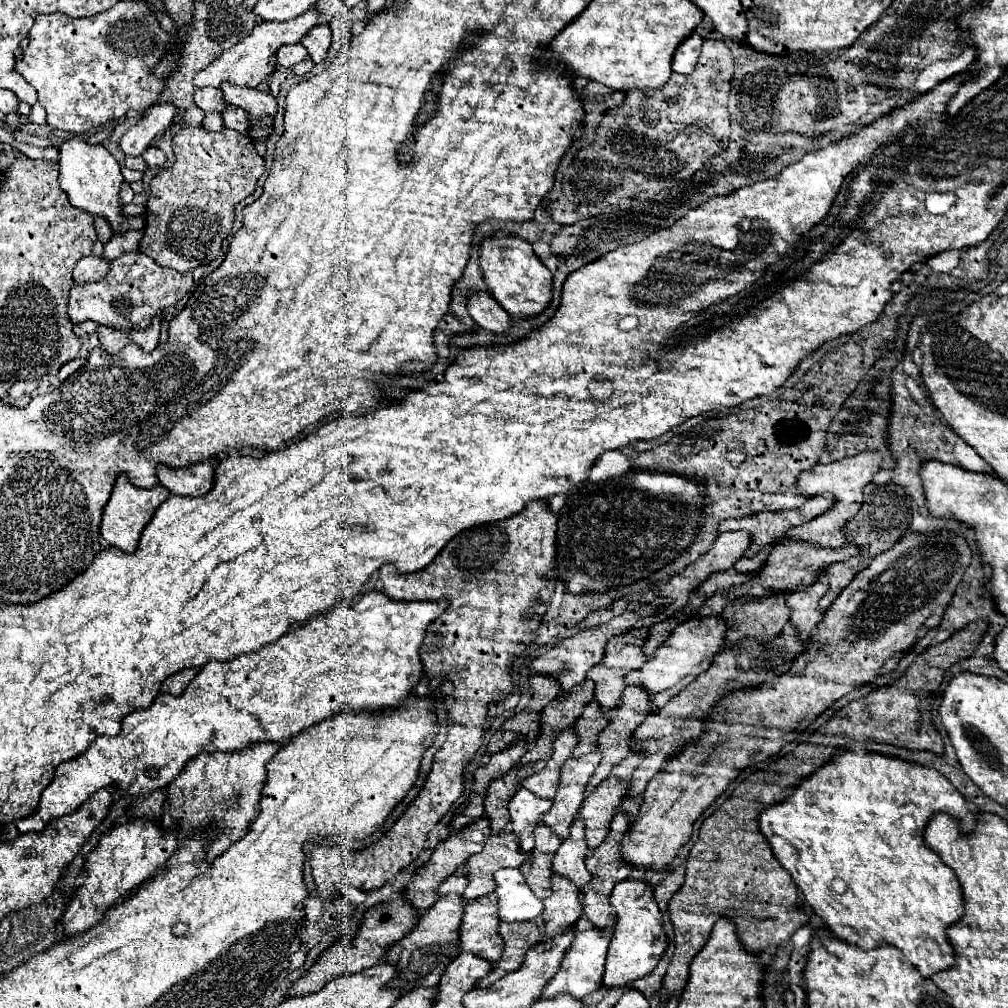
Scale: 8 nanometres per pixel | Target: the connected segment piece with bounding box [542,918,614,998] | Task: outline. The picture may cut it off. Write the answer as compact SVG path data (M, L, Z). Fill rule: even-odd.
M580 918L576 924L576 936L574 936L574 944L570 948L570 952L566 952L566 958L560 966L560 970L556 972L556 976L546 984L544 996L554 996L560 992L570 992L576 998L584 998L590 992L596 992L602 988L602 976L604 976L604 966L606 966L606 952L608 952L608 944L612 938L612 930L614 928L596 928L590 920Z

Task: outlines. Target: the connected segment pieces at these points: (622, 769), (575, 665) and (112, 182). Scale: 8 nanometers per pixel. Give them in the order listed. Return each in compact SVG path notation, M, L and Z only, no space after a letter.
M636 754L628 756L584 800L584 804L580 808L580 816L584 818L584 824L588 824L586 842L590 848L596 848L608 836L610 822L630 786L632 772L634 772L634 768L638 768L638 764L640 764L640 756L636 756Z
M626 612L626 614L622 614L622 616L616 616L616 618L610 620L608 624L602 624L602 626L596 626L596 628L582 630L582 632L574 634L572 638L562 640L562 642L560 642L558 646L554 646L548 654L536 658L536 660L530 664L530 668L532 668L534 672L538 672L538 674L558 676L562 690L570 690L572 686L582 684L582 682L586 680L588 670L594 668L594 666L598 666L598 664L602 662L602 656L604 656L604 650L606 650L608 640L614 638L614 636L624 634L624 632L630 630L630 628L634 628L634 624L636 624L638 618L640 618L640 616L638 616L636 612Z
M70 138L60 146L60 186L66 190L68 200L74 208L88 212L92 218L104 218L114 234L124 234L126 230L142 230L145 216L124 216L120 202L120 184L124 182L118 162L100 144L90 146L84 138Z

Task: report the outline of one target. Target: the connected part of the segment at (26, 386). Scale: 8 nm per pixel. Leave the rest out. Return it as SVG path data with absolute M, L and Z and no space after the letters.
M16 382L10 388L10 398L20 398L20 396L30 395L30 392L36 388L36 382Z

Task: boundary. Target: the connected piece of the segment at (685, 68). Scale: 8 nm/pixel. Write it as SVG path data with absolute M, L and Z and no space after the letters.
M694 32L678 46L678 52L674 54L672 70L678 74L692 74L700 56L700 48L702 48L702 38Z

